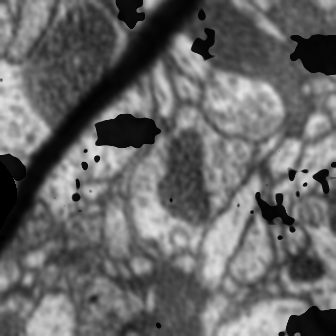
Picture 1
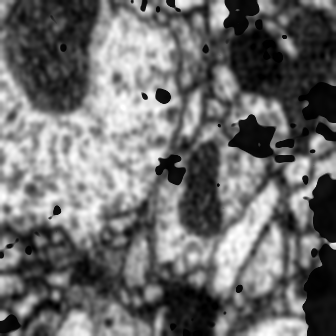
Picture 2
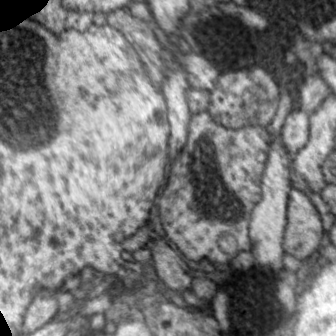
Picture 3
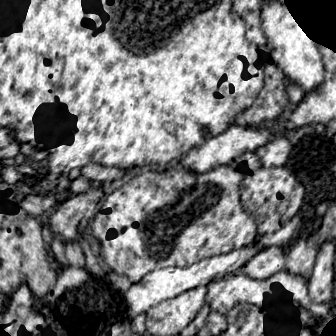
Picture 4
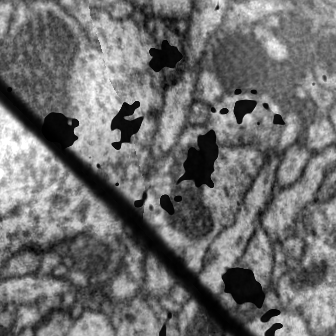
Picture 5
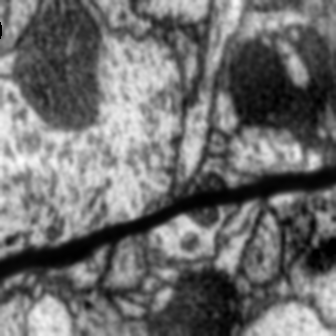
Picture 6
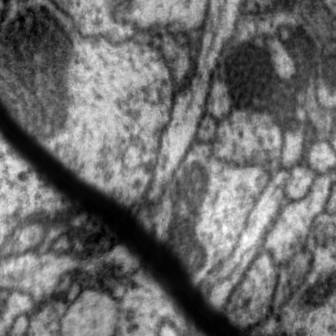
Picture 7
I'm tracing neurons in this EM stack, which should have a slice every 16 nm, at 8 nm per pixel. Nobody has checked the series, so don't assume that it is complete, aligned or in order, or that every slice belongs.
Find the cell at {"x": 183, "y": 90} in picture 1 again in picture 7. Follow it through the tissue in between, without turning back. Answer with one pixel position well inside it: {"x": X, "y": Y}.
{"x": 208, "y": 128}

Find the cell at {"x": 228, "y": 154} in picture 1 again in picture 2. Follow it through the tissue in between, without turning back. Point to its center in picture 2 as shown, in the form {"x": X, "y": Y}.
{"x": 205, "y": 186}

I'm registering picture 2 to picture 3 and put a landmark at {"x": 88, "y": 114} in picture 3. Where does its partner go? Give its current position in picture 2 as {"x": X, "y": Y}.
{"x": 111, "y": 97}

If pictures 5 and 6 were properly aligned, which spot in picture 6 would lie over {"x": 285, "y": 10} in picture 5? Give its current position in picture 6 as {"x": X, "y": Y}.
{"x": 304, "y": 24}

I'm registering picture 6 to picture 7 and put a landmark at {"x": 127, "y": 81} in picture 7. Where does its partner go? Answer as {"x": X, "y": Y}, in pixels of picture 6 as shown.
{"x": 149, "y": 82}

